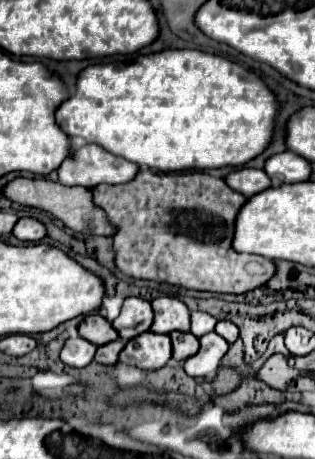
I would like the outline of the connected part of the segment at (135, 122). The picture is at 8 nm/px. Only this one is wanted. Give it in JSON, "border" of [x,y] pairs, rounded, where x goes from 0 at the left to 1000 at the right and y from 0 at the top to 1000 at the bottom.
{"border":[[[521,109],[444,122],[425,135],[279,144],[248,166],[248,187],[222,218],[184,231],[178,270],[210,292],[311,314],[444,366],[584,375],[717,362],[749,366],[825,340],[863,309],[883,235],[889,218],[863,205],[851,183],[749,135],[641,109]]]}

